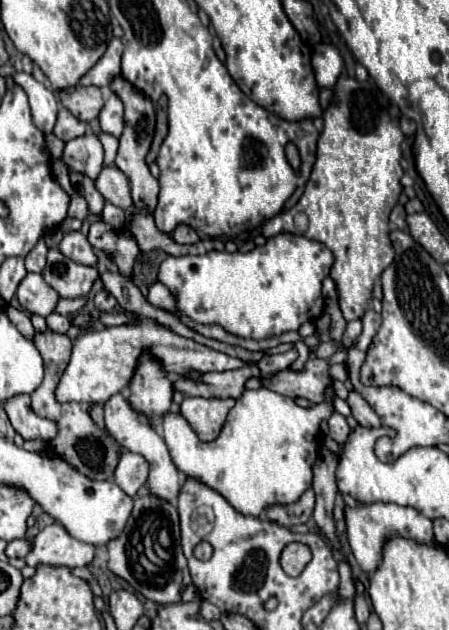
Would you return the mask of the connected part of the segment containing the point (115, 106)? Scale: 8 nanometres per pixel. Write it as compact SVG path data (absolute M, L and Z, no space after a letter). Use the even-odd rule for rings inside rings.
M109 94L101 114L99 114L99 124L101 124L101 130L103 132L109 132L113 136L121 136L123 132L123 104L121 104L121 98L117 94Z

